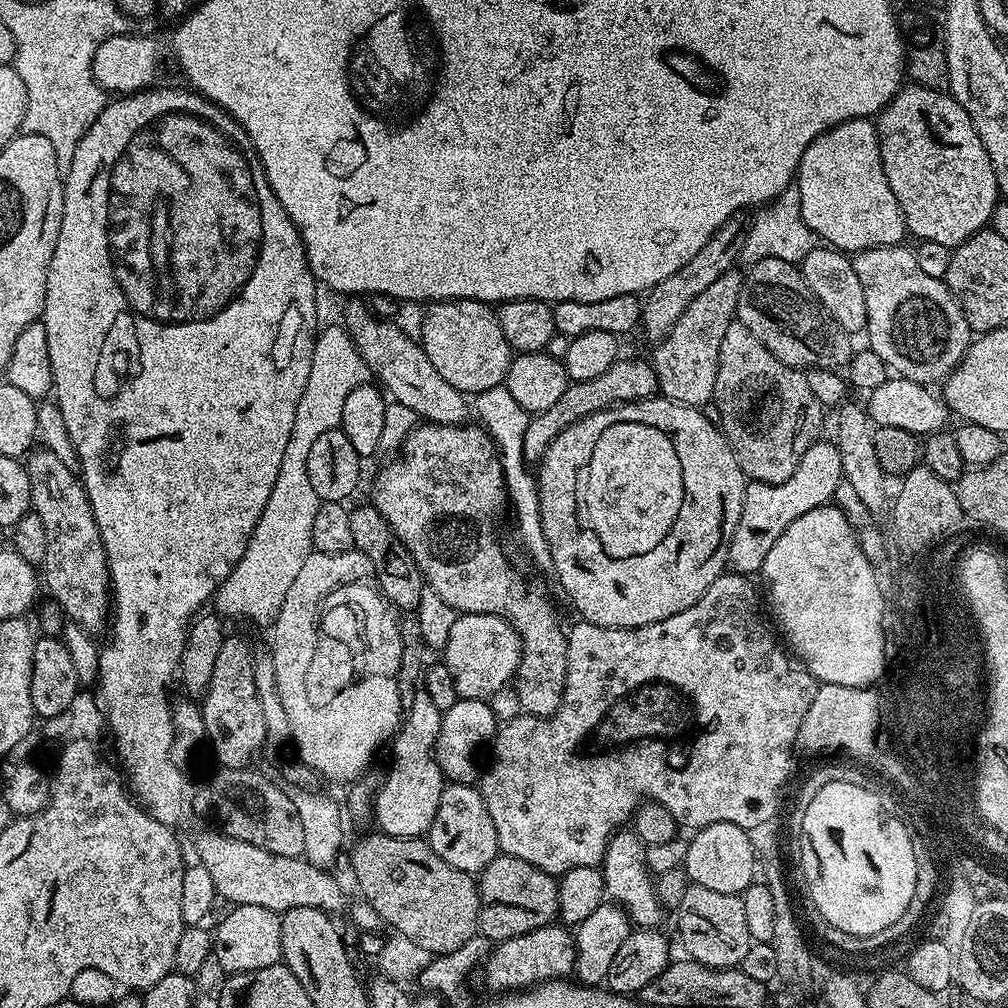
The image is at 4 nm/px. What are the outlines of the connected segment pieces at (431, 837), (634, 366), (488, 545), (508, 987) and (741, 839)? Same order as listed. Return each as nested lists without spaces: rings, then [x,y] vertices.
[[[445,783],[442,798],[438,798],[438,814],[434,814],[426,839],[438,857],[450,866],[471,874],[483,872],[484,867],[500,852],[498,830],[494,830],[490,810],[486,810],[479,787],[470,784]]]
[[[617,359],[604,374],[590,381],[578,381],[569,383],[566,394],[550,406],[550,410],[542,410],[535,413],[529,419],[526,430],[526,442],[524,443],[524,458],[528,462],[538,462],[546,454],[546,450],[574,422],[586,418],[592,412],[600,412],[603,408],[611,408],[614,404],[623,404],[629,400],[647,400],[655,397],[658,392],[658,378],[653,365],[644,360]]]
[[[429,422],[417,423],[416,428],[404,440],[398,455],[392,460],[380,473],[376,476],[376,481],[372,484],[372,503],[382,514],[382,518],[386,518],[386,522],[394,530],[394,534],[406,546],[406,550],[410,550],[410,554],[414,558],[414,562],[420,567],[420,572],[424,576],[425,585],[431,591],[438,594],[438,598],[442,598],[442,602],[446,602],[446,606],[450,606],[457,614],[469,612],[470,614],[494,614],[503,616],[505,620],[509,620],[512,628],[520,635],[522,651],[520,653],[520,668],[514,677],[514,687],[518,694],[518,702],[521,709],[529,716],[553,716],[559,710],[561,702],[564,700],[564,683],[566,682],[566,674],[568,673],[568,633],[565,625],[560,625],[560,616],[556,613],[556,608],[552,605],[552,600],[548,596],[536,596],[536,592],[532,589],[532,584],[528,580],[523,580],[518,573],[512,569],[512,564],[508,561],[508,556],[504,553],[504,548],[500,545],[500,540],[496,537],[496,515],[500,512],[500,507],[509,503],[508,489],[504,486],[504,461],[500,458],[500,453],[495,444],[492,443],[491,436],[483,427],[477,426],[475,423],[465,422],[463,424],[434,424]]]
[[[553,922],[538,930],[499,941],[484,960],[482,971],[484,970],[484,984],[492,991],[489,993],[507,994],[531,988],[533,984],[543,984],[545,980],[571,977],[575,967],[575,935],[567,927]]]
[[[714,822],[693,836],[696,837],[688,840],[682,865],[683,871],[688,871],[687,879],[691,883],[706,886],[706,890],[718,890],[718,894],[740,896],[757,879],[758,865],[749,829],[734,826],[734,822]]]

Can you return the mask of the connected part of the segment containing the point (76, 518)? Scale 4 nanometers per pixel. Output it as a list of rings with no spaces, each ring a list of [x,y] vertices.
[[[45,446],[35,449],[27,457],[26,467],[32,491],[32,508],[46,522],[46,554],[42,565],[42,584],[53,601],[59,604],[61,612],[69,621],[78,623],[91,634],[106,628],[110,620],[110,581],[108,579],[108,559],[102,546],[98,526],[94,522],[94,510],[88,501],[82,480],[77,473],[66,468],[65,463]]]

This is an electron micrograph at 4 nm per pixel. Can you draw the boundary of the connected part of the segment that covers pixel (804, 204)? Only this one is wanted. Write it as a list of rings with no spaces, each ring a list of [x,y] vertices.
[[[871,119],[847,120],[818,134],[818,138],[806,146],[806,154],[802,154],[794,185],[801,192],[801,216],[806,226],[825,245],[845,254],[855,254],[867,248],[900,244],[906,236],[904,215],[898,206],[898,198],[894,198],[894,190],[890,190],[890,182],[886,182],[876,125]]]

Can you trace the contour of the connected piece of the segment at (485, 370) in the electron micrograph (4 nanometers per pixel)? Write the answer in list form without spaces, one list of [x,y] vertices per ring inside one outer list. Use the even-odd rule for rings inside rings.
[[[442,300],[431,305],[420,324],[418,339],[426,358],[450,386],[463,394],[499,388],[508,377],[514,353],[498,326],[493,305],[480,300]]]

